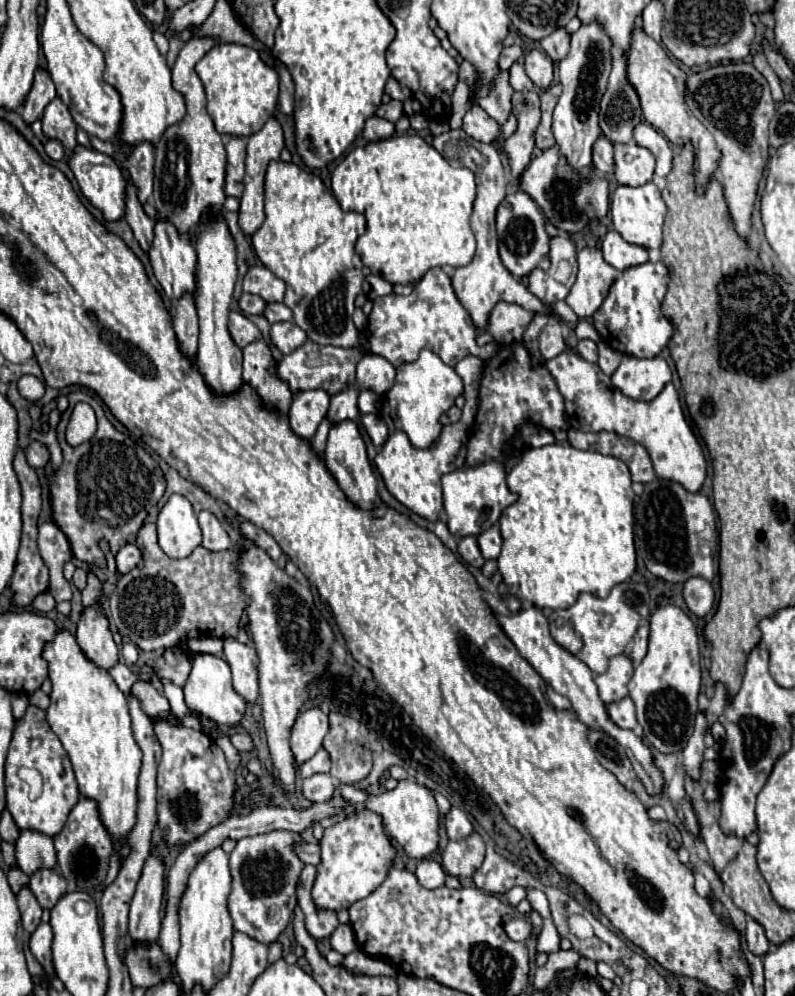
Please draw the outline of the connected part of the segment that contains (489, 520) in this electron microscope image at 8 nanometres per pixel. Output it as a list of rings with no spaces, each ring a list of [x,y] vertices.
[[[489,459],[475,467],[463,467],[455,469],[447,475],[443,475],[443,507],[447,513],[447,527],[455,537],[465,535],[479,535],[485,529],[489,529],[493,523],[497,523],[501,511],[515,503],[517,495],[509,491],[507,487],[507,471],[505,461],[501,459]]]

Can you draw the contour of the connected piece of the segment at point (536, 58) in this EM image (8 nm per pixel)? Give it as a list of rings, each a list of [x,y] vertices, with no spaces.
[[[537,49],[529,51],[525,55],[525,71],[527,71],[529,79],[535,83],[535,87],[539,87],[541,91],[547,91],[551,87],[551,83],[553,83],[553,61],[545,53],[541,53]]]

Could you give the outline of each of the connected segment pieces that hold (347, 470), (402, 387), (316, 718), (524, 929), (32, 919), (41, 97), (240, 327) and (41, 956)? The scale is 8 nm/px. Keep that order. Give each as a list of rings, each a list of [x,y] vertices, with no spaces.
[[[343,421],[339,425],[333,425],[329,431],[329,439],[327,439],[327,449],[325,449],[325,467],[329,469],[329,473],[337,479],[341,491],[345,493],[345,497],[361,509],[375,509],[377,505],[377,479],[375,473],[371,469],[371,463],[367,459],[367,451],[365,451],[365,443],[359,435],[357,423],[353,421]]]
[[[423,349],[419,353],[419,359],[413,363],[403,363],[397,371],[395,385],[385,393],[383,411],[381,417],[387,421],[387,425],[393,429],[403,429],[411,441],[413,447],[425,449],[431,447],[441,431],[439,417],[445,413],[445,409],[451,409],[455,399],[463,395],[463,381],[455,373],[453,367],[445,365],[433,351]]]
[[[319,707],[299,713],[289,739],[297,765],[303,765],[307,759],[315,755],[315,751],[319,751],[327,731],[329,731],[327,715]]]
[[[513,917],[505,923],[505,933],[511,941],[527,941],[531,935],[531,925],[523,917]]]
[[[23,887],[19,891],[17,903],[19,903],[19,911],[21,911],[23,929],[31,935],[31,931],[35,931],[35,927],[41,923],[41,907],[39,907],[35,895],[29,891],[29,887]]]
[[[37,71],[35,73],[35,81],[33,81],[33,87],[25,99],[25,105],[23,105],[23,121],[27,125],[33,125],[35,121],[39,121],[43,117],[43,111],[47,107],[47,103],[55,97],[55,85],[49,77],[47,71]]]
[[[231,311],[231,315],[229,315],[229,333],[231,333],[235,345],[243,349],[257,339],[259,329],[243,313]]]
[[[41,923],[37,927],[37,931],[31,935],[29,947],[31,947],[33,957],[43,965],[45,975],[53,979],[55,971],[53,971],[53,959],[51,959],[51,939],[53,939],[51,925],[49,923]]]

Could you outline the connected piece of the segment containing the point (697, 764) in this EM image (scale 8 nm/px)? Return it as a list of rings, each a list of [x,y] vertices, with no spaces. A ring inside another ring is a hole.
[[[701,711],[697,715],[697,723],[695,723],[695,731],[687,743],[687,747],[683,749],[683,757],[685,757],[685,771],[693,777],[699,779],[699,769],[701,769],[701,761],[703,761],[703,751],[705,751],[705,735],[709,733],[709,725],[707,725],[707,717]]]

